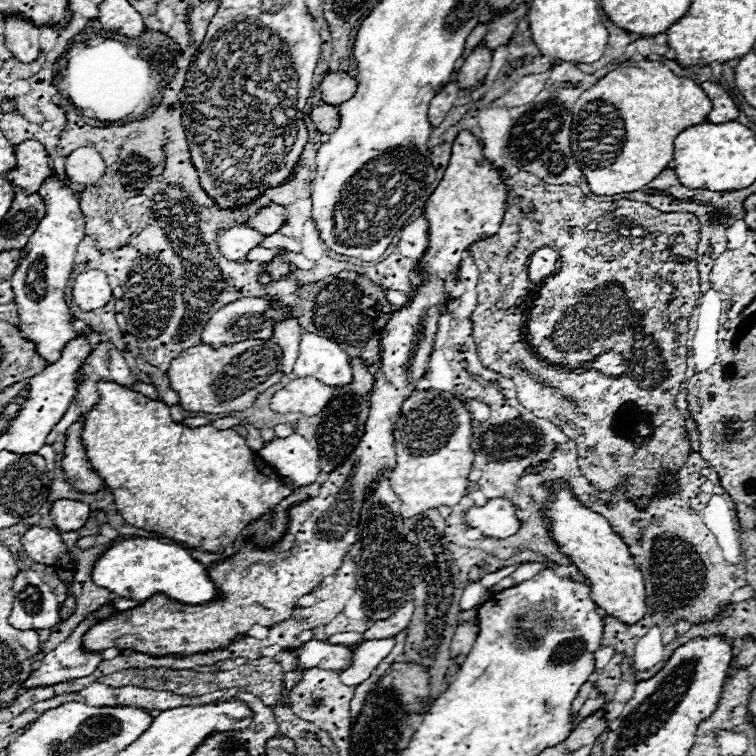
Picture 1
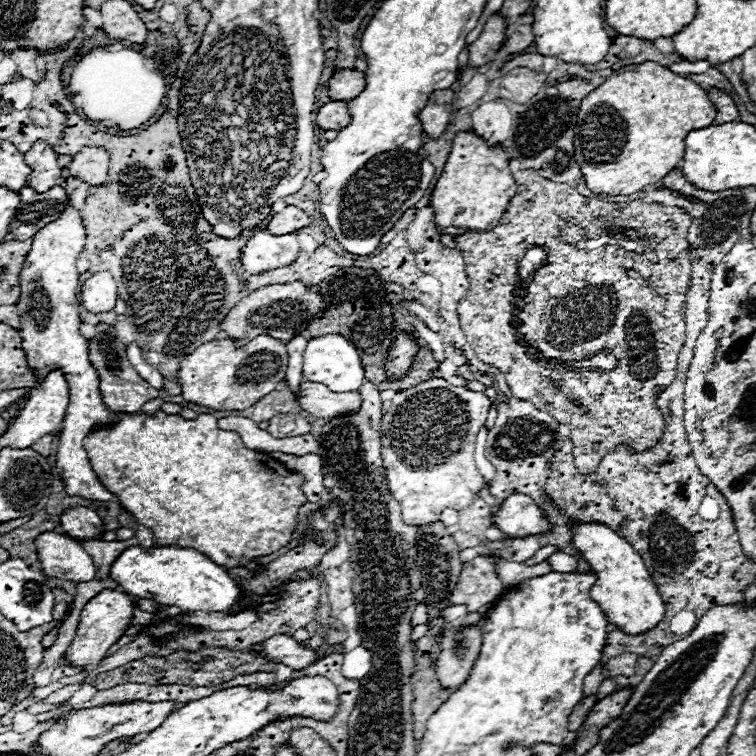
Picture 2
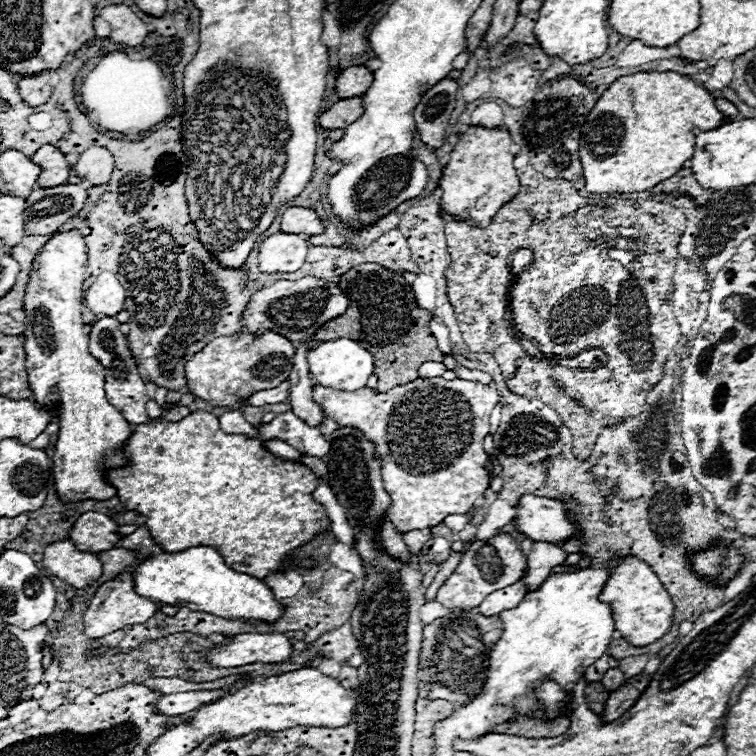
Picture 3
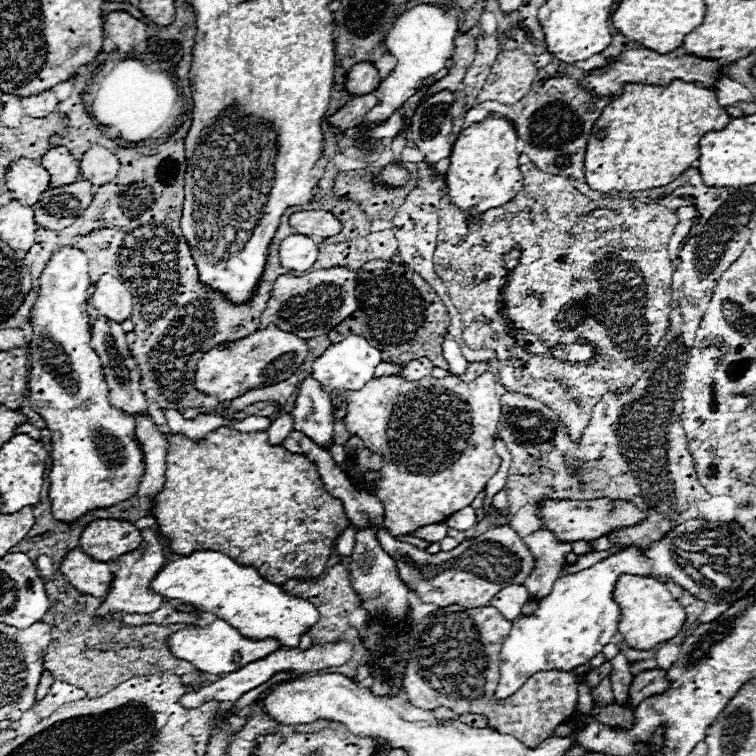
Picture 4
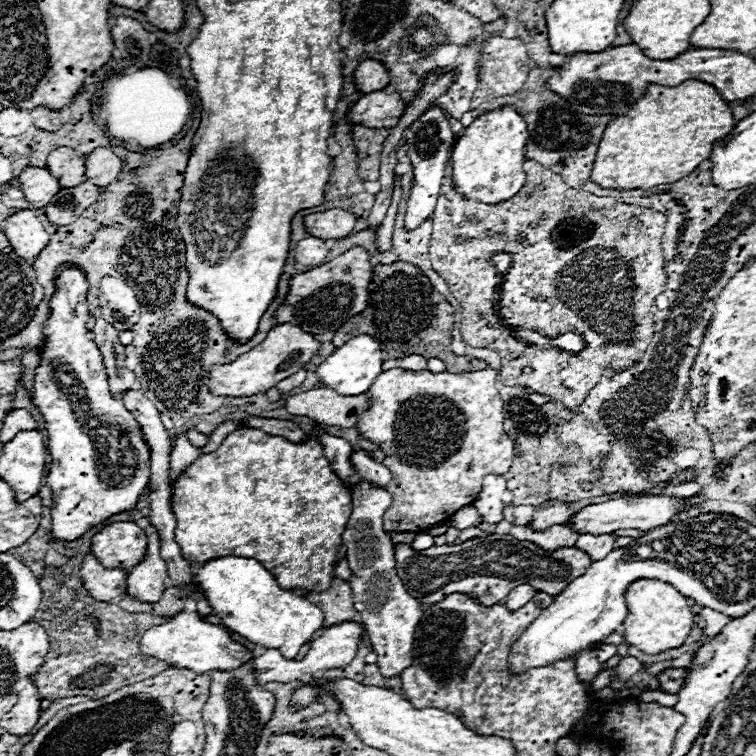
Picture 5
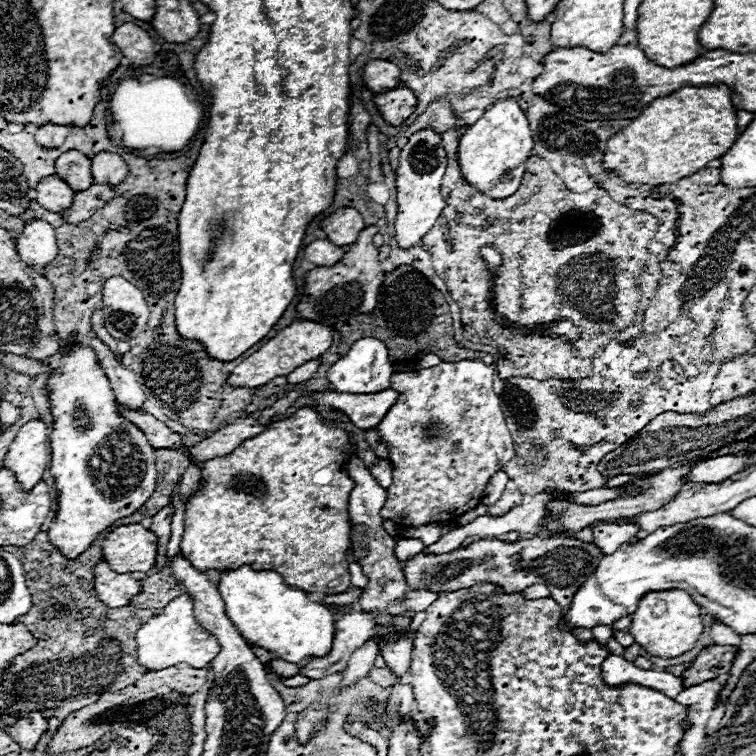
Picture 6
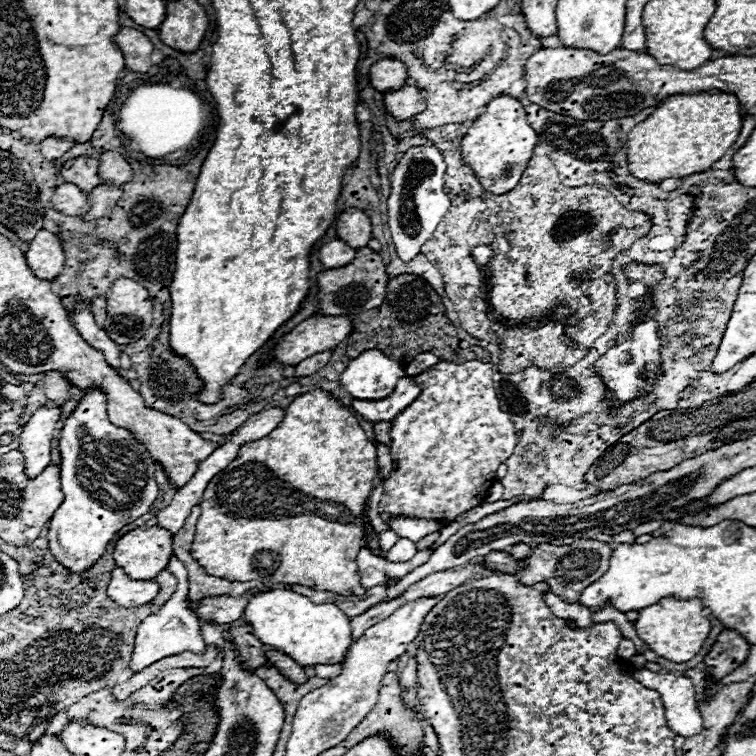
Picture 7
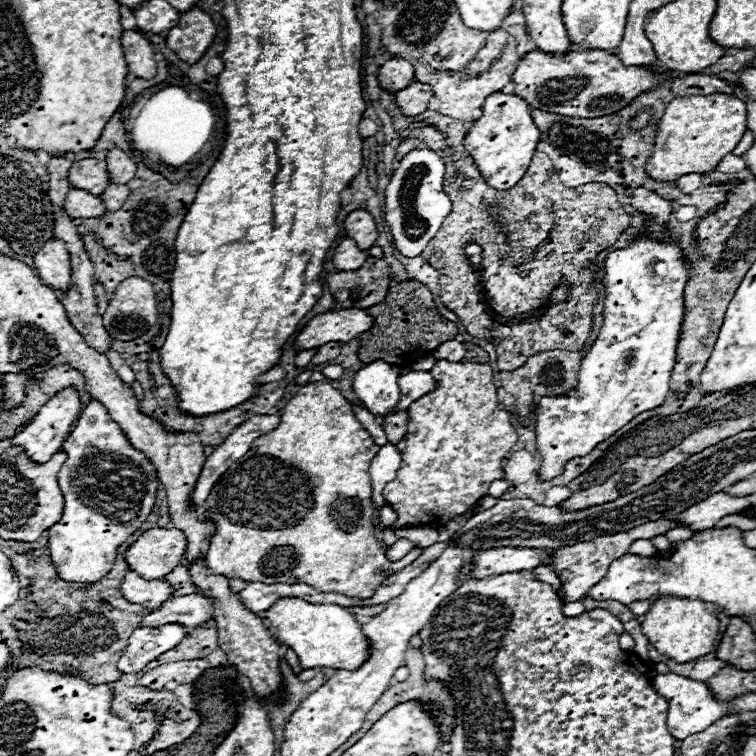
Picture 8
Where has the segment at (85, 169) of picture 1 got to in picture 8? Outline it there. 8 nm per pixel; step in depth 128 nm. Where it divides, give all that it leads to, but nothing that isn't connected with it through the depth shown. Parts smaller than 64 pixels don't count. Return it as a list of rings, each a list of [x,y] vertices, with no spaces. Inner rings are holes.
[[[114,148],[106,154],[106,164],[108,164],[108,178],[114,184],[126,184],[136,176],[136,162],[120,148]]]

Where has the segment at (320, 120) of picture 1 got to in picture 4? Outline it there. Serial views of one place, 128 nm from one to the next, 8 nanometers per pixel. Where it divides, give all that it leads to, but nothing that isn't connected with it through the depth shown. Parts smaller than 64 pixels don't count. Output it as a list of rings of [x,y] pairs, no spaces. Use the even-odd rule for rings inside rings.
[[[364,94],[364,96],[356,96],[352,100],[348,100],[336,114],[328,116],[328,122],[336,128],[354,128],[358,124],[364,122],[364,116],[368,110],[374,108],[374,104],[378,104],[378,98],[374,94]]]

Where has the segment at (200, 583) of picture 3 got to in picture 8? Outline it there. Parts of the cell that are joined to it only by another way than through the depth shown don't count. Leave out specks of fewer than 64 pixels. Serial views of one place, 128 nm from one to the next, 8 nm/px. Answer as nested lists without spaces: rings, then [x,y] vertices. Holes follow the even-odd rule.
[[[280,598],[266,610],[266,620],[276,628],[278,642],[298,654],[304,670],[316,666],[356,670],[368,658],[368,640],[362,634],[362,624],[338,604],[310,604],[302,598]]]

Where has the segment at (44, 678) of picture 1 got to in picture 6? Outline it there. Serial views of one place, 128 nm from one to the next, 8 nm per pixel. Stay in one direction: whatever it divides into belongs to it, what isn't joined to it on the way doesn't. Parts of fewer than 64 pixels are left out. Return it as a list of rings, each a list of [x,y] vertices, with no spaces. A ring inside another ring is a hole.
[[[164,506],[158,514],[152,516],[152,526],[150,530],[158,536],[158,556],[154,568],[164,568],[166,566],[166,544],[170,540],[170,520],[172,520],[172,508]]]

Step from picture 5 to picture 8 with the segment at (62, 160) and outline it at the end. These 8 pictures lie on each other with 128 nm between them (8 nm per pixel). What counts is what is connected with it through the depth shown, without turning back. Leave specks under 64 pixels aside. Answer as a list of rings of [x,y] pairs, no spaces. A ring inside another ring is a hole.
[[[84,158],[84,160],[72,162],[72,168],[68,172],[68,182],[72,184],[72,188],[80,188],[100,196],[104,188],[110,184],[106,174],[106,160]]]

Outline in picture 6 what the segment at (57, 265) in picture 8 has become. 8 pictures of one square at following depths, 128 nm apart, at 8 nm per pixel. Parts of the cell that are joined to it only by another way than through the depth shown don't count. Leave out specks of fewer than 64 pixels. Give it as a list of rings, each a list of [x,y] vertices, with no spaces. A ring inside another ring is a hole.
[[[34,218],[24,226],[22,234],[16,238],[16,252],[26,264],[46,266],[58,254],[54,228],[48,222]]]

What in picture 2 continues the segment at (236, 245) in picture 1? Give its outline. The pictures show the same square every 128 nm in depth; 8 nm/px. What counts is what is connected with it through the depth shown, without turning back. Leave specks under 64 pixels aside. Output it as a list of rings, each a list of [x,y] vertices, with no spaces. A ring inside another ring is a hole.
[[[254,232],[242,246],[242,264],[248,272],[260,274],[268,268],[292,264],[298,256],[298,240],[294,234],[272,236],[268,232]]]

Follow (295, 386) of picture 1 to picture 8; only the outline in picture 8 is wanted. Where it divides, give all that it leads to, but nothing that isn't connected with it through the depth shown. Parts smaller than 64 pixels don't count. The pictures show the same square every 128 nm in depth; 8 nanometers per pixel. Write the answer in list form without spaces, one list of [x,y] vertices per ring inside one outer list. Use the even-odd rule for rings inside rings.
[[[438,360],[430,372],[436,380],[436,388],[424,394],[408,408],[408,432],[396,444],[402,456],[402,466],[398,470],[396,480],[388,482],[382,492],[386,504],[392,506],[392,510],[396,510],[398,514],[396,524],[382,534],[386,546],[390,546],[396,540],[392,530],[400,530],[404,526],[424,526],[424,524],[444,526],[456,516],[468,512],[482,496],[488,494],[490,482],[504,478],[502,462],[518,440],[510,414],[498,408],[497,390],[492,382],[490,364]]]

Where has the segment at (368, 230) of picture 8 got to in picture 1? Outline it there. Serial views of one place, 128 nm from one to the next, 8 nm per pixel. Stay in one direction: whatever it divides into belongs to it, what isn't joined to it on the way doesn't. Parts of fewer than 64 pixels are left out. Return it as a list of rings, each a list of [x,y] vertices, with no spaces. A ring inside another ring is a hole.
[[[272,202],[268,206],[262,206],[254,216],[250,216],[246,224],[250,228],[256,228],[258,232],[264,232],[264,236],[276,234],[284,226],[284,214],[286,214],[284,208]]]

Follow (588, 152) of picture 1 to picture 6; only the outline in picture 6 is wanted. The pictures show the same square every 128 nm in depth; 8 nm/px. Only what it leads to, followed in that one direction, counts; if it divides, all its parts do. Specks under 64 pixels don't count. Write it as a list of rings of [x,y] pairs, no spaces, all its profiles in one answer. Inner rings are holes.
[[[684,86],[668,96],[652,100],[652,104],[648,104],[648,108],[640,112],[640,116],[636,116],[628,126],[616,132],[616,136],[610,136],[602,164],[610,174],[622,178],[626,184],[672,184],[706,168],[710,160],[720,158],[724,152],[730,150],[736,138],[736,108],[732,106],[728,86]]]

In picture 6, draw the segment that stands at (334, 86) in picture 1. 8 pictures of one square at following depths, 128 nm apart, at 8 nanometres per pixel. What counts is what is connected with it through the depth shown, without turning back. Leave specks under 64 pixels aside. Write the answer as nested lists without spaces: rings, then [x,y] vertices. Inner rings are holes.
[[[370,60],[362,70],[362,80],[372,92],[380,94],[400,84],[400,68],[388,60]]]

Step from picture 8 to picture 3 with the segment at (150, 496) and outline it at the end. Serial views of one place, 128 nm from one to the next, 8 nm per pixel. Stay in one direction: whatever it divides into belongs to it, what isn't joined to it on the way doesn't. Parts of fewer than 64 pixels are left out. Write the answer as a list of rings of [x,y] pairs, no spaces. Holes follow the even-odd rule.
[[[58,230],[48,244],[36,254],[32,262],[30,280],[24,292],[24,352],[26,352],[26,372],[28,382],[34,392],[36,402],[40,404],[58,404],[58,442],[54,450],[54,488],[62,502],[80,502],[80,500],[108,500],[116,496],[116,488],[106,484],[104,472],[110,468],[120,468],[126,458],[120,448],[128,440],[132,432],[132,424],[124,420],[124,416],[106,400],[104,392],[104,368],[102,364],[88,352],[88,334],[84,334],[82,322],[82,284],[86,280],[86,258],[88,248],[80,230]]]

